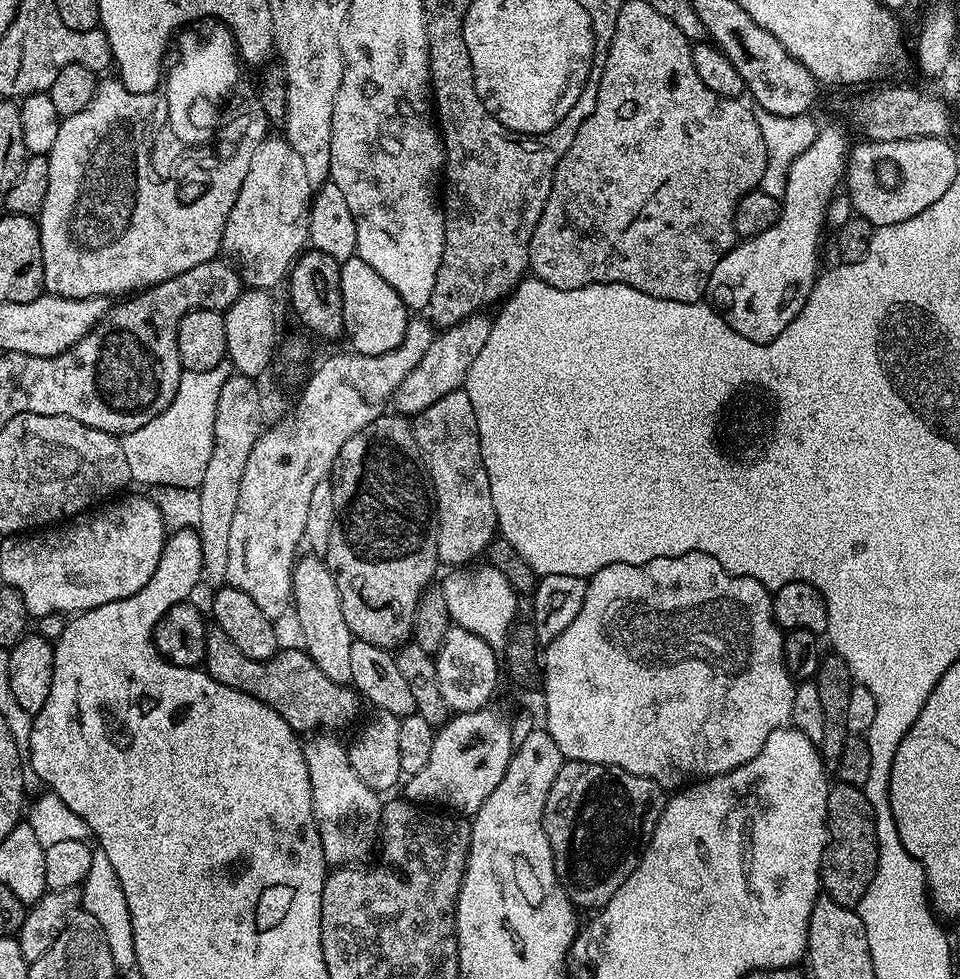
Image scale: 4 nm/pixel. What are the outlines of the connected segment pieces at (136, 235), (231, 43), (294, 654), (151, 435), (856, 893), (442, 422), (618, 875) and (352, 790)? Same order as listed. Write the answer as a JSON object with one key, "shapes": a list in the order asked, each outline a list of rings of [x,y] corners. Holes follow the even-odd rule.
{"shapes":[[[[119,78],[101,79],[86,110],[78,110],[78,114],[61,119],[58,139],[47,154],[50,187],[38,217],[47,295],[79,300],[95,296],[115,298],[119,292],[144,290],[178,274],[186,274],[186,270],[194,270],[194,266],[213,259],[221,251],[228,214],[239,192],[236,180],[246,176],[248,170],[244,168],[244,160],[250,164],[252,157],[248,156],[247,148],[242,148],[236,164],[232,164],[232,172],[224,172],[224,180],[216,182],[212,196],[204,196],[200,204],[188,208],[180,204],[180,212],[176,212],[176,208],[168,212],[168,208],[160,204],[164,196],[156,191],[153,180],[144,179],[144,129],[157,106],[157,101],[152,101],[143,92],[132,92]]],[[[219,20],[185,27],[179,33],[178,44],[179,40],[180,53],[176,56],[176,65],[167,69],[162,84],[162,100],[172,108],[172,124],[176,124],[176,132],[180,132],[184,140],[204,140],[208,128],[212,128],[212,120],[216,120],[216,104],[220,104],[220,96],[228,92],[228,84],[232,85],[232,80],[236,80],[241,72],[242,61],[236,39]]],[[[212,626],[206,634],[202,668],[210,678],[222,682],[222,686],[242,690],[242,694],[250,694],[250,698],[270,706],[270,710],[277,712],[297,734],[346,727],[360,708],[357,693],[351,687],[330,682],[330,678],[314,666],[303,647],[286,648],[276,651],[269,660],[251,660],[242,654],[242,650],[238,650],[238,646],[234,646],[222,629]]],[[[227,363],[214,366],[214,370],[181,371],[178,390],[170,406],[150,418],[146,426],[119,437],[122,454],[126,454],[126,466],[130,466],[135,483],[152,484],[153,489],[166,486],[199,489],[212,453],[218,394],[222,394],[222,386],[229,375]]],[[[836,782],[828,789],[828,840],[820,863],[823,895],[847,908],[856,908],[876,877],[880,848],[876,843],[874,810],[863,787]]],[[[451,392],[415,413],[411,425],[436,496],[437,561],[447,566],[471,565],[475,556],[487,553],[498,536],[494,498],[490,498],[490,478],[482,462],[474,406],[470,406],[467,392]]],[[[570,760],[564,763],[562,770],[558,770],[558,778],[554,778],[550,794],[546,794],[544,829],[550,842],[557,881],[564,887],[564,893],[577,909],[603,908],[606,902],[610,902],[610,898],[614,898],[618,886],[622,886],[622,882],[626,882],[630,874],[634,874],[640,856],[652,840],[665,803],[666,792],[658,786],[658,782],[642,778],[638,774],[630,774],[621,768],[607,768],[604,764]],[[588,803],[600,803],[600,808],[604,811],[600,820],[584,820]]],[[[316,734],[311,737],[312,740],[309,744],[305,743],[303,745],[304,750],[304,761],[308,767],[308,773],[310,774],[310,790],[312,791],[312,805],[314,806],[314,818],[316,819],[316,825],[318,826],[318,832],[322,838],[322,848],[324,850],[324,857],[332,866],[352,866],[357,862],[364,862],[369,859],[368,855],[373,855],[374,849],[378,844],[378,837],[380,834],[380,829],[382,827],[382,796],[381,793],[376,792],[370,786],[366,786],[366,782],[362,782],[362,778],[358,778],[358,773],[355,772],[354,766],[350,766],[350,758],[348,757],[348,748],[345,745],[340,745],[338,741],[335,740],[335,735],[332,734]]]]}

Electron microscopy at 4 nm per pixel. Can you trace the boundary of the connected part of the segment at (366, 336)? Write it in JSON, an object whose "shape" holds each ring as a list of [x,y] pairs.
{"shape":[[[351,256],[349,260],[340,265],[340,277],[342,278],[342,318],[344,319],[344,336],[349,340],[351,351],[360,352],[363,356],[374,354],[386,354],[400,346],[402,338],[408,329],[410,310],[401,300],[398,300],[398,290],[374,270],[361,256]]]}

